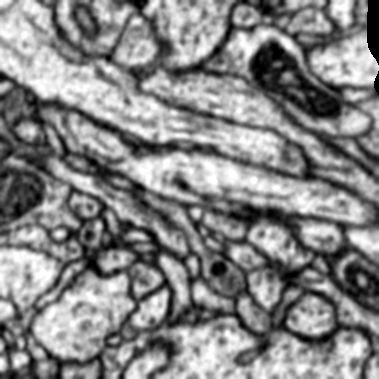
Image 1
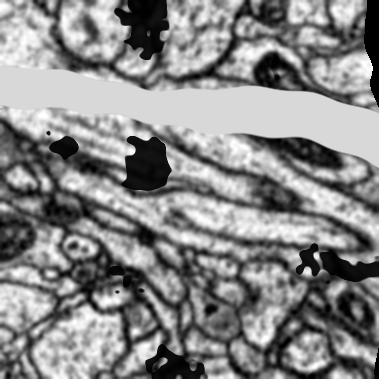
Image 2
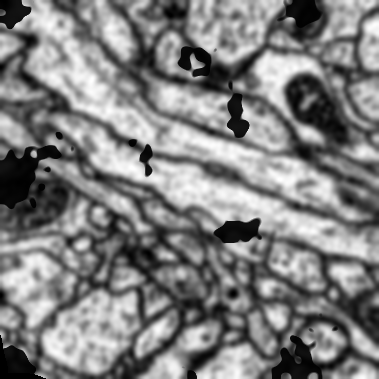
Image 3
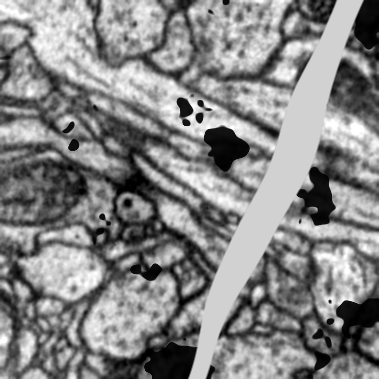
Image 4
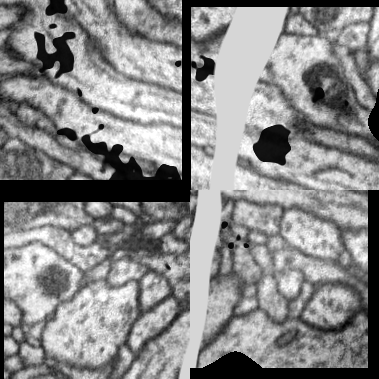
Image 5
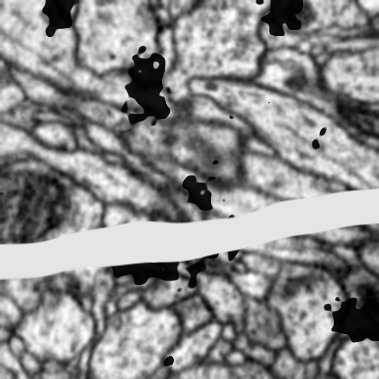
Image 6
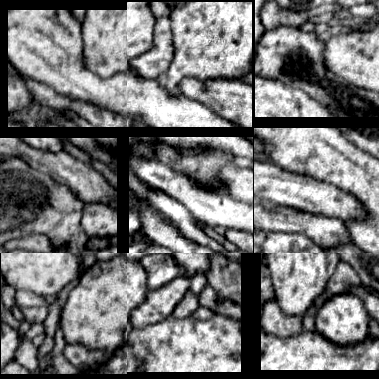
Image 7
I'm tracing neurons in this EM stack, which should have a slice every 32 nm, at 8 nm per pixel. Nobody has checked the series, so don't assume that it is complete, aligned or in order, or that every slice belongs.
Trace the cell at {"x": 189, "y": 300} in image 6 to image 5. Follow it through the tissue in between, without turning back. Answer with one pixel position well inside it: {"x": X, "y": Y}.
{"x": 153, "y": 288}

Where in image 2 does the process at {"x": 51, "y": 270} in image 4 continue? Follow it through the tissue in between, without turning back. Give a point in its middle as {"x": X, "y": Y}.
{"x": 11, "y": 304}

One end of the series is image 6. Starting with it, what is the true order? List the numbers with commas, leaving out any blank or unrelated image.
6, 7, 4, 2, 1, 3, 5

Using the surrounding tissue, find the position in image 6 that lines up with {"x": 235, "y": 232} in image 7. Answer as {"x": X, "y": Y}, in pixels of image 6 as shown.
{"x": 250, "y": 255}

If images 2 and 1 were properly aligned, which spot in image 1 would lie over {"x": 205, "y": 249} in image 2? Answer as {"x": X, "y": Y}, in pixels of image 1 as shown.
{"x": 210, "y": 211}

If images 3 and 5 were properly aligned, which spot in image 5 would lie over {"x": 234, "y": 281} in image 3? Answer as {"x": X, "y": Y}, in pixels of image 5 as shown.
{"x": 246, "y": 253}

